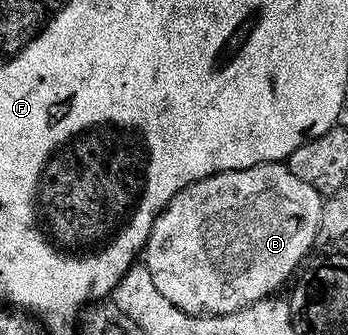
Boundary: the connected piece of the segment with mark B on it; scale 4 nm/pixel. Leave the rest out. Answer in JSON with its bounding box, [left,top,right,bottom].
[143,164,324,317]

